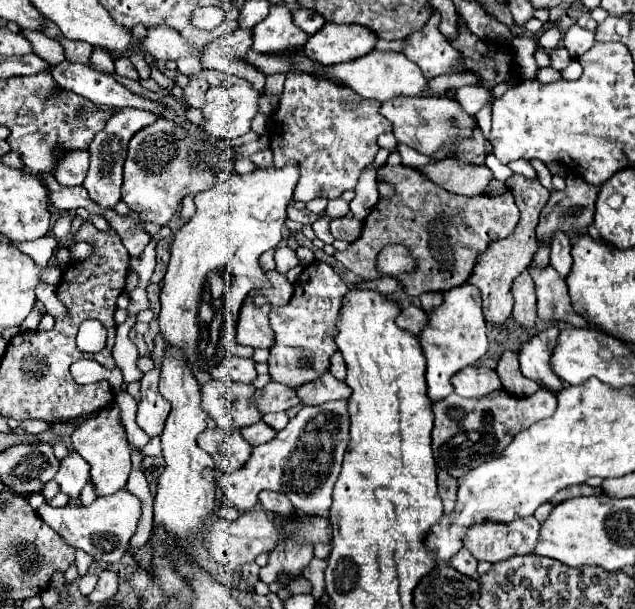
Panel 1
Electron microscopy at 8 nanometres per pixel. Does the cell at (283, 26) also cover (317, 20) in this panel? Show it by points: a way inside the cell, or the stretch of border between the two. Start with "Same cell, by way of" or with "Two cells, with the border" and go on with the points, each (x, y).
Two cells, with the border (292, 11), (292, 20), (294, 21), (294, 24), (298, 28), (300, 28), (302, 32), (305, 32), (309, 37)

